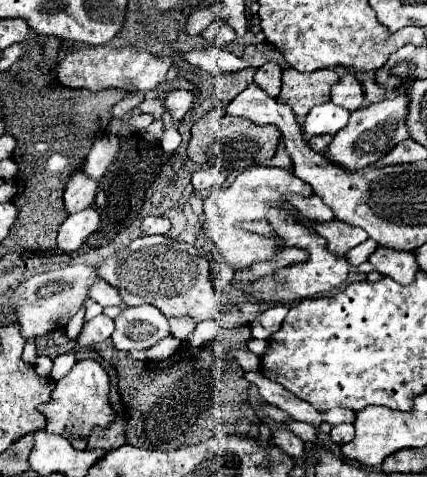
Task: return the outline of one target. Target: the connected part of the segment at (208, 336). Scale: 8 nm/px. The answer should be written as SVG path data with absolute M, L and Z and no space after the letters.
M211 319L211 321L203 321L203 323L197 325L197 329L189 335L189 345L199 347L199 345L215 339L217 333L219 333L219 329L221 329L221 327L219 327L217 321L213 321L213 319Z

